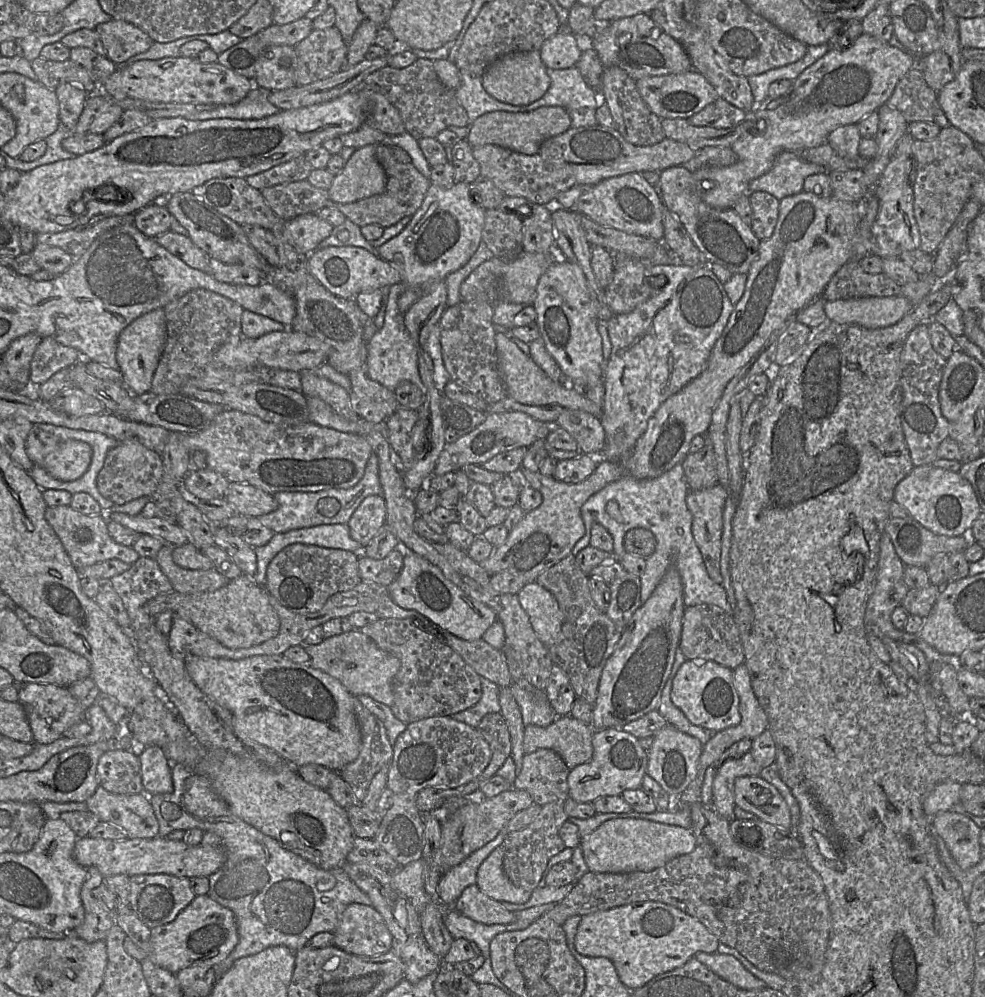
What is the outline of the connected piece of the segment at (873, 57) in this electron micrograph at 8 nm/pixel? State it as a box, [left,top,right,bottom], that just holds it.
[693,33,922,209]

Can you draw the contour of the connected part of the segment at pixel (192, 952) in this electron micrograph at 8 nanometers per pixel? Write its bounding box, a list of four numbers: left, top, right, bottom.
[124,894,239,974]

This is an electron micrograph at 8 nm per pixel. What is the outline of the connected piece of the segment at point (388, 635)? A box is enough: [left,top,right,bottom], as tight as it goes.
[359,618,481,724]

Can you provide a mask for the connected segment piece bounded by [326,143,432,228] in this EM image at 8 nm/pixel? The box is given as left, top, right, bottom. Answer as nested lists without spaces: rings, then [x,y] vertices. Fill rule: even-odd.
[[[383,143],[376,145],[375,155],[387,175],[385,190],[380,194],[352,203],[336,203],[329,198],[326,207],[338,209],[346,218],[360,227],[374,224],[387,228],[395,225],[406,216],[411,217],[421,207],[432,183],[430,178],[421,174],[412,163],[399,161],[394,155],[394,149],[391,145]]]

